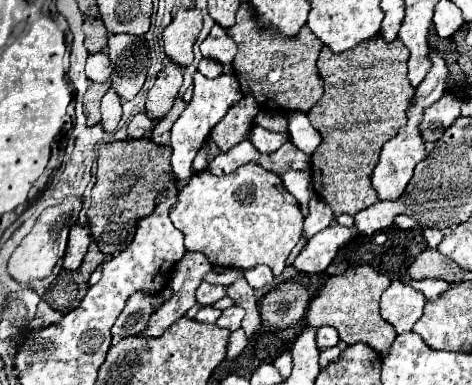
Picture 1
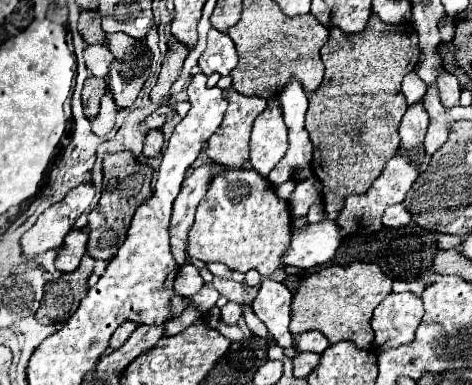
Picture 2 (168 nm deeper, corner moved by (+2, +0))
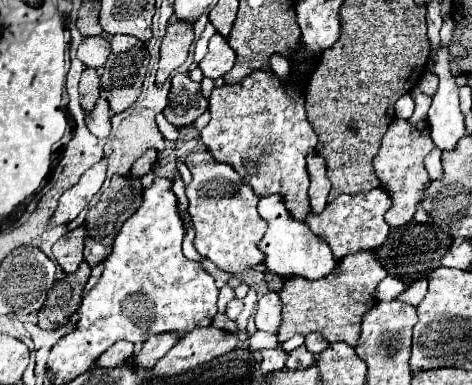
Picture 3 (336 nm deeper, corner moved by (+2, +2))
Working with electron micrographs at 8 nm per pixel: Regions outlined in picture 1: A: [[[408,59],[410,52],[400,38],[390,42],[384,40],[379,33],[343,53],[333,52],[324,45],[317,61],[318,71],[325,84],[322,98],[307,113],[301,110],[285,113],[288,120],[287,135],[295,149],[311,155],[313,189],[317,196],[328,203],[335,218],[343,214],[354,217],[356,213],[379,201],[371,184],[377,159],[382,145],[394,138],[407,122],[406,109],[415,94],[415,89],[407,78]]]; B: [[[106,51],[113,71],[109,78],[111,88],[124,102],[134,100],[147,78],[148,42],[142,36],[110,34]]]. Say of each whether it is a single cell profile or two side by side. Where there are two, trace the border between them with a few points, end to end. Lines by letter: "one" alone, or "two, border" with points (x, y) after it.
A: two, border (307, 113), (307, 118), (320, 137), (320, 142), (310, 154)
B: one

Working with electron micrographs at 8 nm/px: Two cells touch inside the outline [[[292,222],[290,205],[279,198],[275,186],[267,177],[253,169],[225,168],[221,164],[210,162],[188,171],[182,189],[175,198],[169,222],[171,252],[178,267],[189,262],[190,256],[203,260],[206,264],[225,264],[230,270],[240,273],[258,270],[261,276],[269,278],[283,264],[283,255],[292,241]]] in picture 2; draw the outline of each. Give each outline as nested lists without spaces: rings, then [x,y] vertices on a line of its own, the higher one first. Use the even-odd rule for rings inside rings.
[[[210,162],[191,169],[182,183],[182,189],[173,204],[169,222],[171,252],[178,267],[189,262],[188,233],[194,223],[195,212],[200,200],[206,195],[215,173],[225,169],[221,164]]]
[[[228,167],[215,173],[206,195],[196,208],[194,223],[188,233],[188,254],[191,258],[198,258],[206,264],[225,264],[230,270],[240,273],[258,270],[261,276],[269,278],[283,264],[283,255],[292,241],[292,222],[290,205],[283,198],[279,198],[275,186],[267,177],[261,176],[253,169]]]

